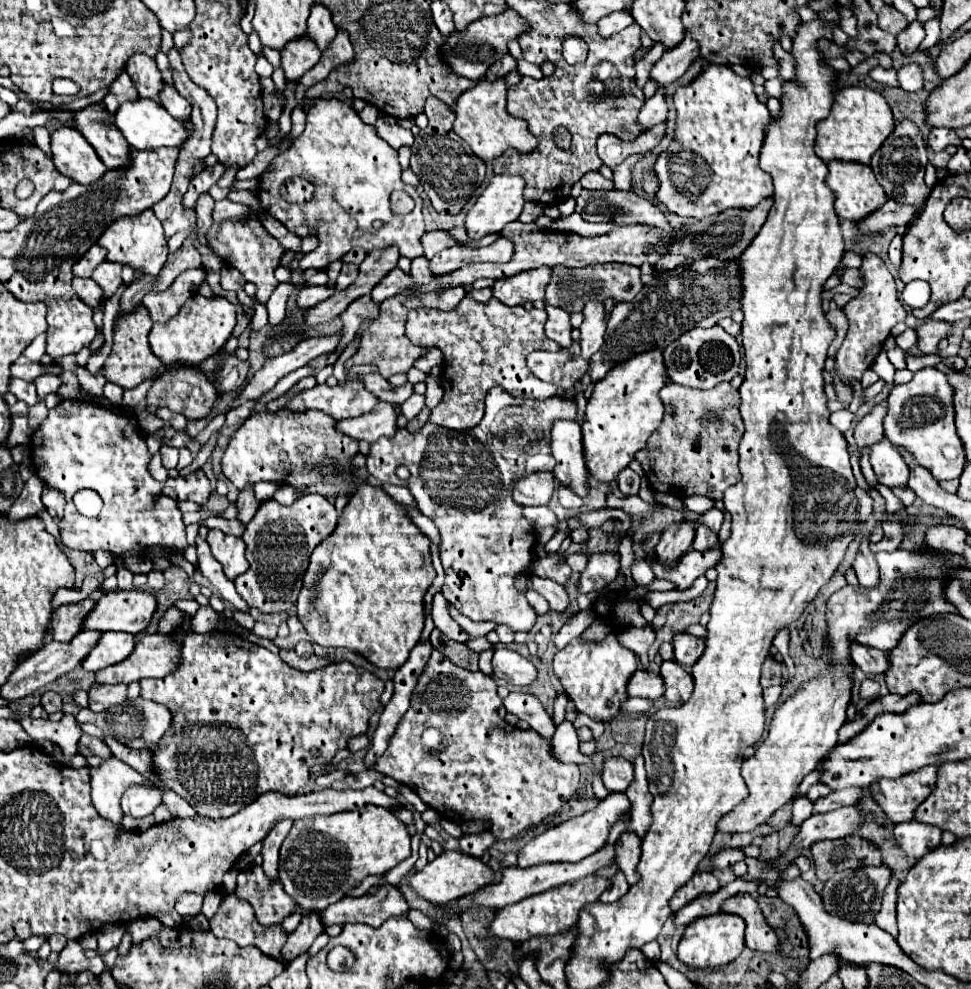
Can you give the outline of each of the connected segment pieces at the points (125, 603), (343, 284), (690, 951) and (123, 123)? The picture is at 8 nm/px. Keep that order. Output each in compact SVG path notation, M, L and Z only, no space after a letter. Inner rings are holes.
M115 590L105 594L93 612L85 618L83 628L119 630L129 634L145 632L157 610L157 598L145 590Z
M343 264L341 274L339 274L339 278L337 278L337 284L335 284L337 292L339 292L339 290L345 290L347 286L351 286L351 284L357 280L357 274L359 274L359 268L357 268L355 264Z
M719 912L719 914L699 918L697 922L691 922L685 928L685 934L679 942L679 952L677 952L679 960L691 968L717 968L717 966L729 964L745 948L743 934L745 934L745 920L741 916Z
M139 98L137 102L121 104L121 108L115 112L115 122L121 134L127 138L127 142L135 150L157 150L161 146L179 148L187 140L187 134L189 134L183 122L171 118L171 114L163 106L155 104L153 100L145 100L145 98Z

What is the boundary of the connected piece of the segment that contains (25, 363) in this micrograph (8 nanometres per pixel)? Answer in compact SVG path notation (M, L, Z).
M25 356L17 358L11 366L11 374L13 378L21 378L21 380L27 380L27 382L35 382L35 378L43 376L43 374L53 374L53 376L59 376L63 370L59 364L51 362L49 366L45 366L43 362L33 362Z

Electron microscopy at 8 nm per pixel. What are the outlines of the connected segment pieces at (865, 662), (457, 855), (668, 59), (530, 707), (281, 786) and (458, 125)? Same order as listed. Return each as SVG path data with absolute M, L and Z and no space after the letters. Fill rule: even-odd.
M861 644L851 646L853 652L853 662L865 672L865 674L885 674L889 670L889 660L887 654L875 648L867 648Z
M443 852L441 856L437 856L433 862L429 862L423 872L413 872L409 876L409 884L429 902L435 904L445 904L445 902L453 902L457 898L463 898L465 894L473 894L485 886L489 886L495 878L495 872L491 866L487 866L481 858L463 854L463 852Z
M685 36L685 40L677 48L673 48L661 56L661 60L651 70L651 78L659 86L667 86L667 84L679 80L697 56L699 56L697 40L691 36Z
M511 692L503 700L503 706L507 712L515 714L519 720L525 720L543 738L551 738L555 734L555 726L553 726L551 716L545 712L545 708L541 706L541 702L535 696Z
M219 630L207 634L189 632L183 644L183 656L185 662L181 662L181 668L167 678L141 680L141 696L165 704L173 712L173 726L153 754L161 780L185 798L197 814L207 818L233 816L269 790L295 796L311 778L311 766L323 760L331 762L347 746L349 738L367 732L369 718L379 710L379 696L385 686L375 674L349 662L327 664L311 672L293 670L277 654ZM211 740L217 740L217 754L207 756L203 750L207 750ZM311 748L319 748L321 756L315 758Z
M479 80L475 88L463 92L457 100L457 118L453 124L453 130L457 136L461 136L473 150L477 158L483 162L493 160L501 156L505 150L513 148L519 154L529 154L537 148L537 138L529 132L525 120L511 118L507 112L507 88L503 80L497 82L485 82Z

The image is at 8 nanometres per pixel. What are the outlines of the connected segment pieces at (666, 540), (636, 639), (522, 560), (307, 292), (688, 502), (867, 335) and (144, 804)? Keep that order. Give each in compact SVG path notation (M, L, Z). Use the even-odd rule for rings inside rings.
M685 522L671 524L655 546L655 558L661 558L661 562L677 562L693 544L693 534L695 530Z
M645 626L645 628L623 628L623 630L619 630L617 640L619 640L621 646L629 648L631 652L635 652L641 658L641 662L645 662L647 650L655 642L655 632L653 632L651 626Z
M501 386L491 388L487 396L489 398L485 398L485 416L487 412L491 414L491 418L487 418L487 426L479 424L471 430L457 432L457 430L445 430L441 426L433 426L431 422L427 422L423 430L419 430L417 434L411 434L409 430L397 430L393 438L381 438L379 442L371 444L371 454L367 458L367 470L371 476L375 476L381 482L405 486L415 498L419 512L435 522L439 536L441 536L441 562L447 574L441 594L447 598L447 602L451 602L463 616L467 616L473 622L493 620L497 624L507 624L515 632L517 630L527 632L533 628L537 614L533 606L527 602L525 594L517 590L515 578L527 572L533 560L533 550L535 550L537 540L535 540L533 526L523 516L523 508L513 502L511 490L513 490L513 482L519 482L521 478L529 474L553 470L555 458L549 446L553 422L575 420L577 404L563 400L559 396L553 396L541 402L533 400L533 404L529 404L527 398L515 398L507 394L507 390ZM517 412L531 412L529 416L531 422L529 420L517 422L517 420L523 420L523 416L519 418L515 416ZM401 464L409 468L411 472L409 480L397 478L395 470Z
M311 286L311 288L301 288L299 290L299 296L297 296L297 304L301 308L313 308L317 306L319 302L327 300L331 294L335 292L335 288L331 286Z
M691 496L691 498L683 498L685 506L697 514L703 514L707 510L711 510L715 506L715 500L711 498L701 498L701 496Z
M865 254L861 264L861 274L865 278L865 288L861 288L859 296L853 298L845 308L845 316L849 318L849 332L845 336L845 344L841 344L837 358L835 358L835 370L845 376L861 378L861 374L873 364L877 354L883 350L883 342L887 340L891 328L899 322L905 322L907 312L903 310L901 302L897 300L897 288L895 278L887 270L885 262L875 254Z
M129 786L121 798L121 808L125 814L131 814L135 818L149 816L153 810L161 804L161 790L143 790L141 786Z

